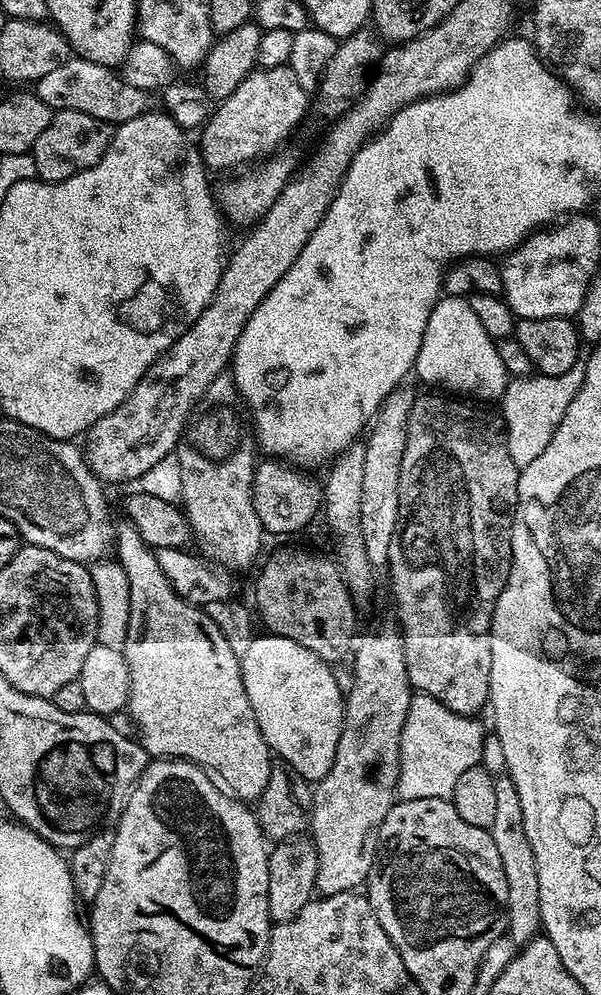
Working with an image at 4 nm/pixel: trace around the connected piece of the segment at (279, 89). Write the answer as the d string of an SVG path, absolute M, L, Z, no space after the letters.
M287 64L273 68L257 67L256 71L242 78L238 90L234 90L230 98L219 101L215 105L214 111L209 115L208 123L199 133L199 136L201 135L200 140L198 139L200 159L204 161L204 166L209 173L235 173L253 162L259 162L273 155L281 146L287 145L284 143L291 138L292 131L303 122L307 112L310 112L310 94L302 90L302 85L298 82L298 77L295 76L292 68Z

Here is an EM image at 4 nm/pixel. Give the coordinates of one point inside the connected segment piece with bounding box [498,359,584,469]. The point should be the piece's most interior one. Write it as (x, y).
(536, 397)

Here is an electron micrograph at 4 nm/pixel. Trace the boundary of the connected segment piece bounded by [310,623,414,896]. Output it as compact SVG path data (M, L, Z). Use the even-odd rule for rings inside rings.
M395 623L380 624L373 632L363 632L359 633L350 653L352 685L346 688L344 725L338 738L338 750L334 754L334 766L330 766L322 779L315 781L312 794L310 839L316 846L318 856L316 892L320 896L350 892L359 889L367 881L376 864L380 827L398 799L396 783L400 773L399 740L414 695L412 683L406 674L404 638Z

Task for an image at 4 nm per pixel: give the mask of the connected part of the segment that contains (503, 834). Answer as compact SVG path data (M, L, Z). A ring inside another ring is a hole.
M506 774L495 777L494 826L490 829L494 846L502 861L508 891L508 931L517 946L529 944L541 931L540 903L538 902L538 866L534 862L534 850L530 850L530 838L526 838L526 822L522 822L522 798L514 790L514 782Z

